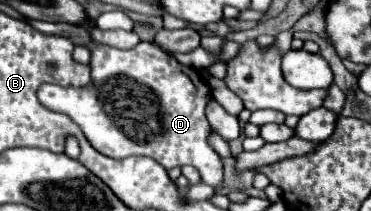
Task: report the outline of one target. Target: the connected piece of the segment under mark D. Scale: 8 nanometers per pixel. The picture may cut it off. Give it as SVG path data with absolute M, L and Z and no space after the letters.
M26 18L26 22L48 36L68 38L74 46L86 46L90 50L92 82L82 86L86 90L62 88L56 84L40 86L38 100L48 110L70 116L80 126L86 140L104 156L150 156L166 170L190 164L198 168L206 184L214 190L222 188L224 166L222 158L208 144L210 124L204 116L204 108L212 100L212 90L198 70L180 64L174 56L152 46L150 42L140 42L130 50L120 50L94 42L90 32L82 26L30 18Z

